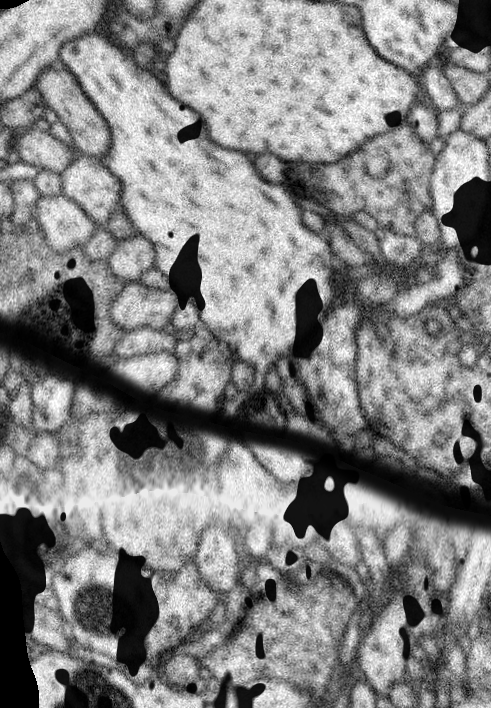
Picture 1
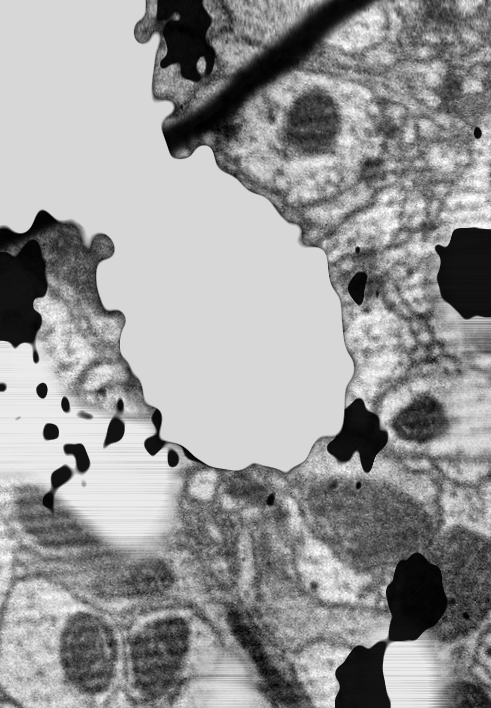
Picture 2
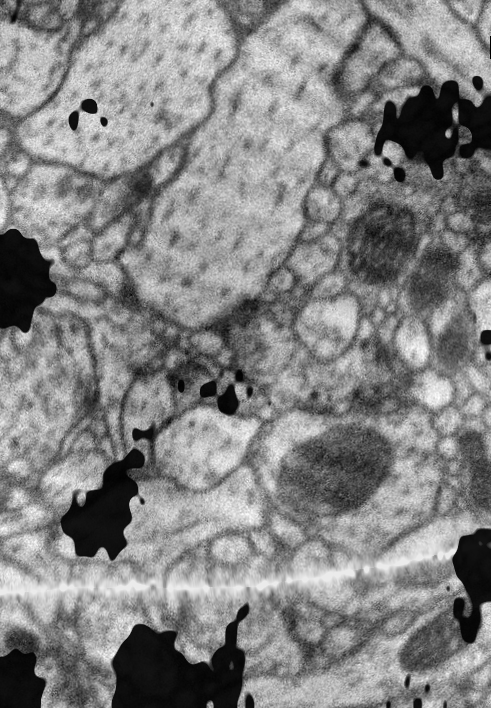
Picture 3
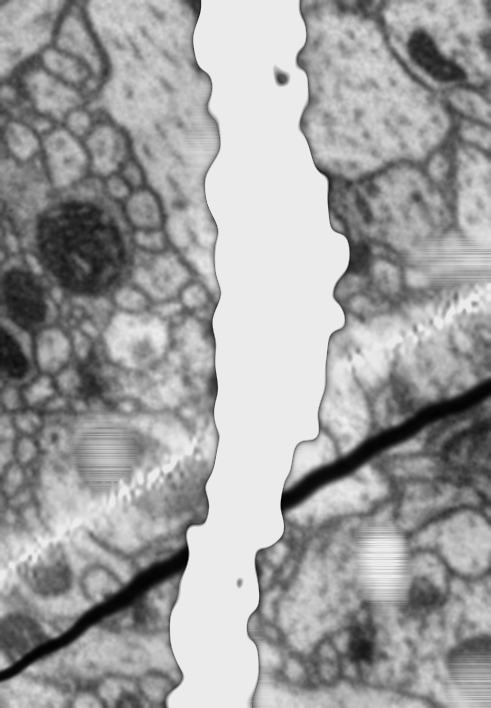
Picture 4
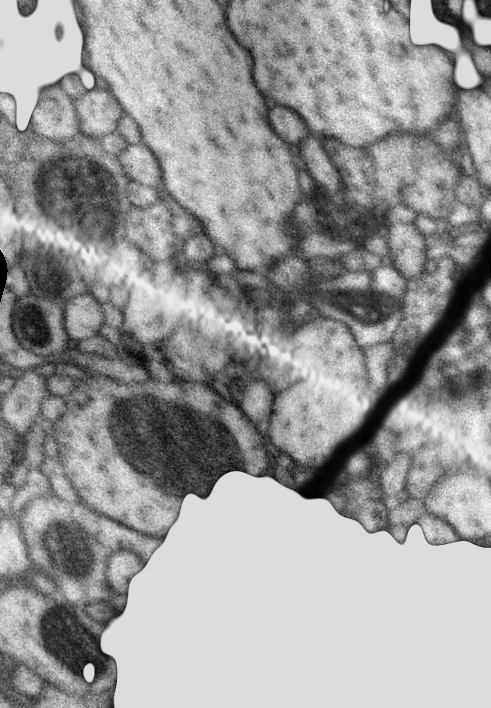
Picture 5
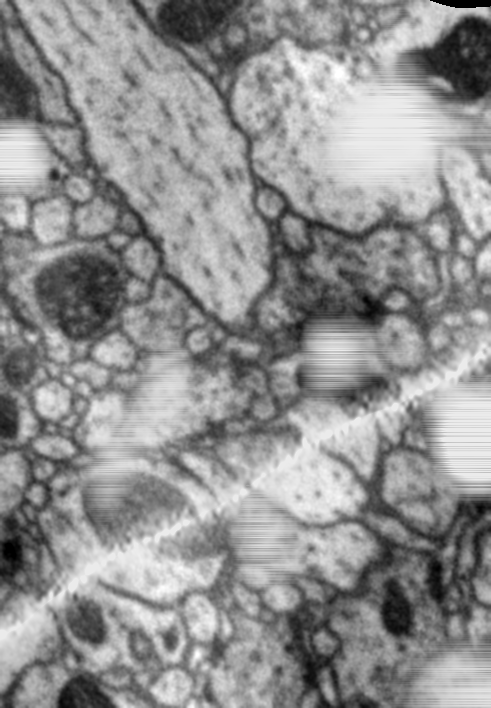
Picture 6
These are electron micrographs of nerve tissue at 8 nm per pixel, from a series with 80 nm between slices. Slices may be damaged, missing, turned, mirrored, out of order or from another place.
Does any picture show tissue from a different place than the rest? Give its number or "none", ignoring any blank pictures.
2

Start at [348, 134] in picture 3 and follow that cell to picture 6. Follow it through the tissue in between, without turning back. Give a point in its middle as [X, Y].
[98, 218]

